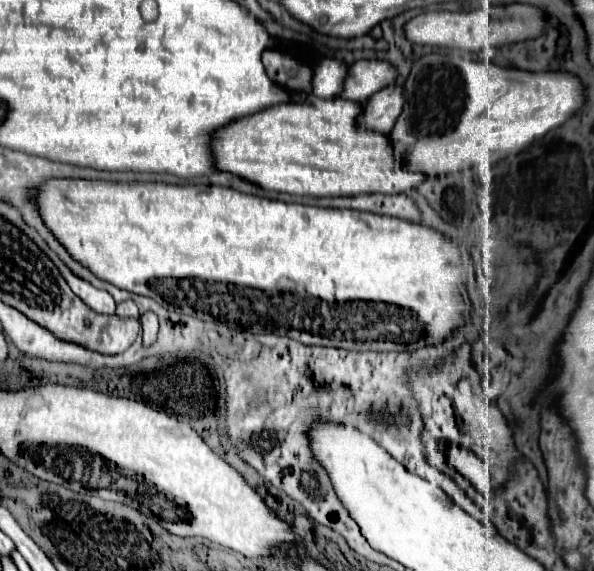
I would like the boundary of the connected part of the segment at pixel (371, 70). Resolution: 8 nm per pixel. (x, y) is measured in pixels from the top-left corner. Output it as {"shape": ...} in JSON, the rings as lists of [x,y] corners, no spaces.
{"shape":[[[358,60],[348,66],[348,74],[344,78],[342,92],[338,94],[338,98],[364,102],[368,96],[390,86],[394,78],[396,70],[392,64],[380,60]]]}

